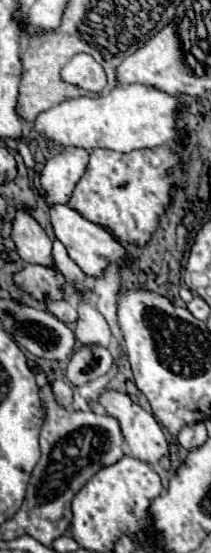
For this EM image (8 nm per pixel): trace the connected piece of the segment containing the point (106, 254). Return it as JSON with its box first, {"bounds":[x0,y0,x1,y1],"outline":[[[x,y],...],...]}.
{"bounds":[50,204,126,278],"outline":[[[56,204],[50,210],[50,226],[54,230],[54,236],[66,246],[68,256],[92,278],[98,278],[102,274],[102,270],[106,268],[106,262],[112,258],[114,262],[120,262],[122,256],[126,254],[126,250],[98,224],[82,218],[76,210],[72,210],[70,206],[64,204]]]}

